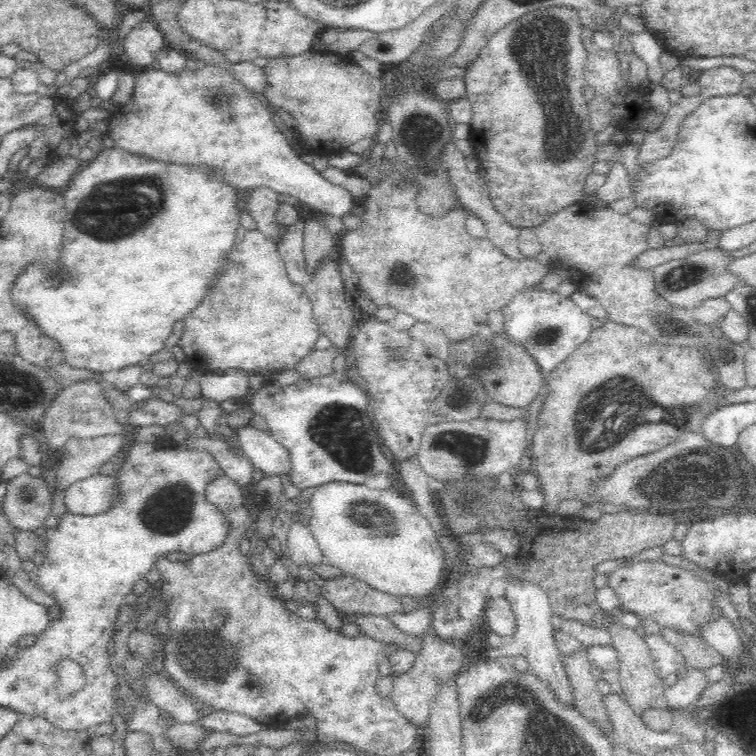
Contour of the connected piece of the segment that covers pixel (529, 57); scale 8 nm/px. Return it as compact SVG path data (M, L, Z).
M548 6L532 10L496 32L482 48L480 56L466 66L464 84L466 100L472 104L472 136L474 156L480 162L490 190L490 200L504 220L516 230L532 230L548 222L560 210L584 200L582 186L596 164L596 134L590 124L588 102L584 96L584 26L580 12L568 6Z

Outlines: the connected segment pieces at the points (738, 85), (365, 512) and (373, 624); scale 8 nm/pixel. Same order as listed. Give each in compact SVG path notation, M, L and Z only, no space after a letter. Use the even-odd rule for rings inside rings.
M720 66L712 68L700 74L698 84L702 88L702 98L714 98L714 96L736 96L742 94L742 84L744 84L744 72L732 68L732 66Z
M330 482L328 486L316 488L310 500L314 514L304 522L312 530L324 562L364 582L364 586L378 594L388 594L398 600L404 596L416 598L418 608L422 608L448 584L450 574L442 574L444 548L440 540L428 520L408 500L408 494L396 490L372 490L366 484Z
M380 616L380 618L348 618L348 620L352 624L356 624L358 630L366 638L372 638L372 640L384 644L384 646L396 644L396 646L400 646L400 650L408 650L416 658L424 648L424 634L420 634L420 636L402 634L394 624L390 624L386 620L386 616Z

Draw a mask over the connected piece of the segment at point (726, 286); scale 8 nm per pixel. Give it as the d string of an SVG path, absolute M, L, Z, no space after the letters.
M704 248L700 252L688 254L680 260L670 260L668 264L656 266L656 290L662 298L666 298L672 306L684 306L688 310L694 310L708 298L724 298L728 292L734 290L734 272L728 270L728 266L736 258L720 248Z

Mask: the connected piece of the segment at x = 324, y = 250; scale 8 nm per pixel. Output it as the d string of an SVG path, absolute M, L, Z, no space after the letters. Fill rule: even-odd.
M314 218L308 220L306 230L304 230L304 252L306 252L306 268L312 276L312 272L316 270L316 264L322 258L336 258L334 256L334 236L322 222L322 218Z

